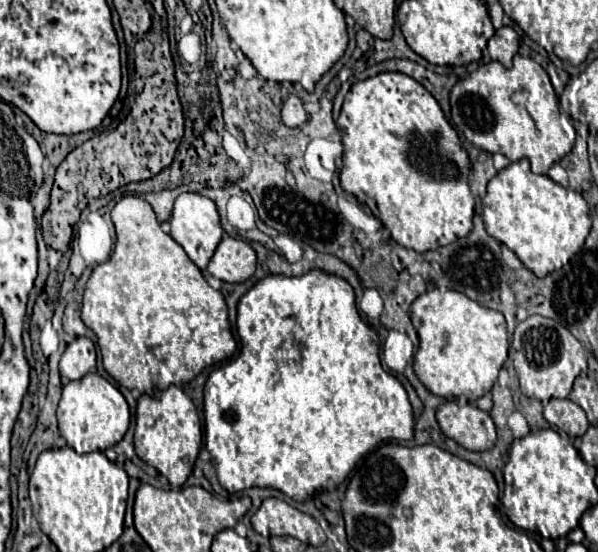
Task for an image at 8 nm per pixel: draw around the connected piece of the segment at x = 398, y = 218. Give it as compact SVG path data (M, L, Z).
M379 73L355 83L345 95L337 127L345 147L341 187L355 195L357 201L369 205L373 215L383 221L399 245L415 251L429 251L449 245L473 229L475 199L467 183L471 169L467 151L457 131L443 117L439 103L421 83L403 73Z

